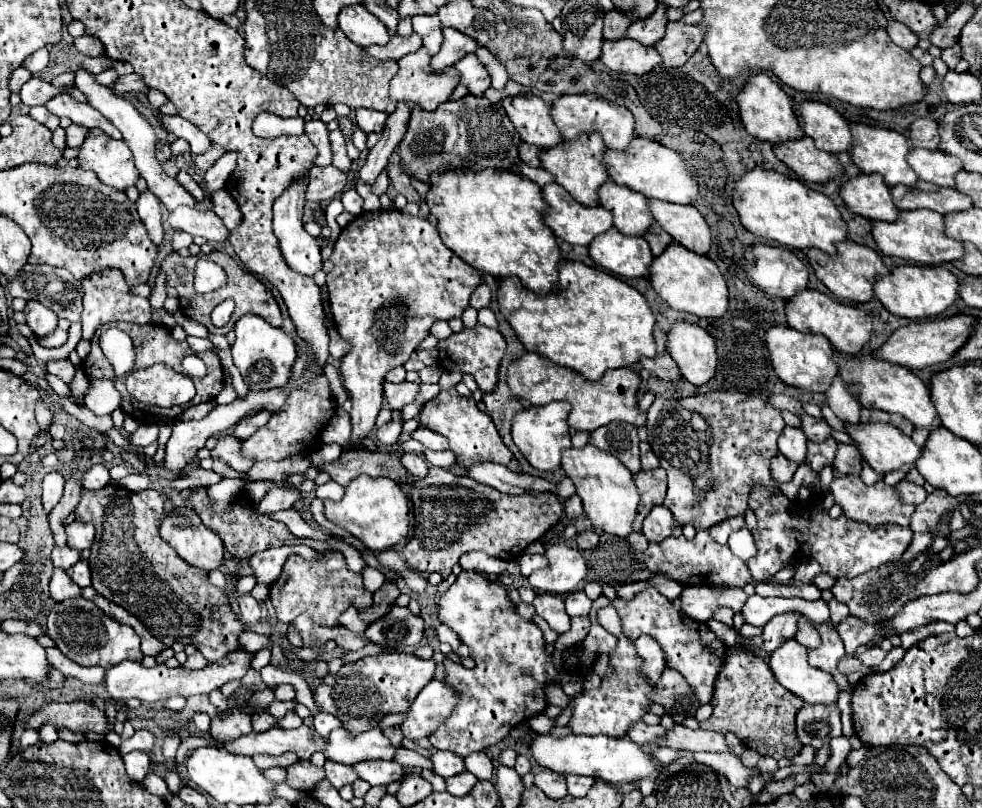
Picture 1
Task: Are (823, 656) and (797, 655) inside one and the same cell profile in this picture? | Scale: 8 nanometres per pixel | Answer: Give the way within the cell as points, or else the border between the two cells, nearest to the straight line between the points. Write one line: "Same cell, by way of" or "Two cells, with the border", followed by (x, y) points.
Two cells, with the border (808, 650), (810, 665), (830, 673), (841, 690)

